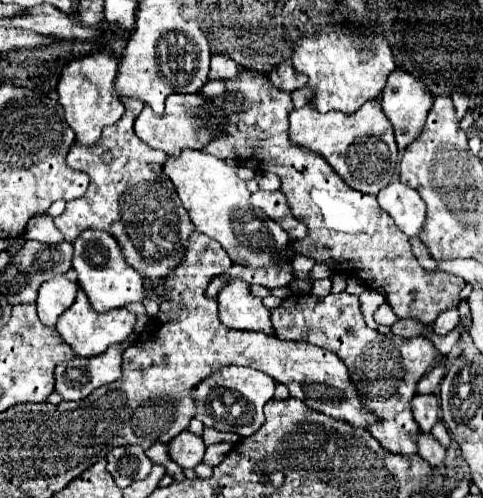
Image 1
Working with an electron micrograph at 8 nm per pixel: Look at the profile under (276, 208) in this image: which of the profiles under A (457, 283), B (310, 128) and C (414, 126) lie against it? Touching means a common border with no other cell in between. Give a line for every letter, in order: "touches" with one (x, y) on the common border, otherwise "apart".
A: touches (295, 217)
B: apart
C: apart

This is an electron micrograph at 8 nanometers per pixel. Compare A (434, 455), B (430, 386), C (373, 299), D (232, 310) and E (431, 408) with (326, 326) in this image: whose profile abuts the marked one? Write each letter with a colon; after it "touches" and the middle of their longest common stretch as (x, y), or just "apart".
A: touches (417, 442)
B: touches (423, 374)
C: touches (364, 317)
D: touches (271, 322)
E: touches (412, 413)

